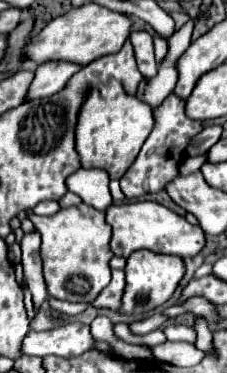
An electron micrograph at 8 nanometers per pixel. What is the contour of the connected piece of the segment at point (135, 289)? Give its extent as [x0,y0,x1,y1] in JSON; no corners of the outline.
[119,249,185,315]

